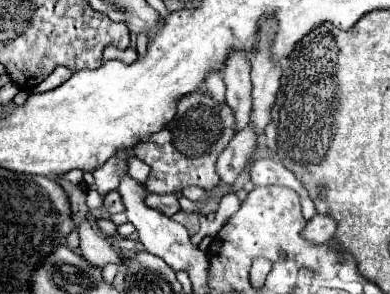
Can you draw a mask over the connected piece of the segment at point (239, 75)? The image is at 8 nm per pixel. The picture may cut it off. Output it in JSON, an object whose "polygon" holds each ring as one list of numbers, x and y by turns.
{"polygon":[[233,52,225,64,223,78,227,86,227,106,235,114,235,132,241,132,249,124,251,114,251,66,243,52]]}

